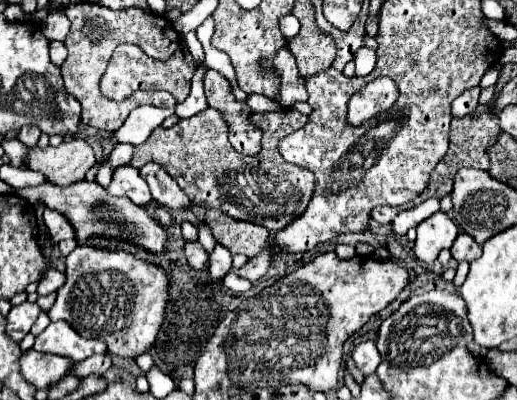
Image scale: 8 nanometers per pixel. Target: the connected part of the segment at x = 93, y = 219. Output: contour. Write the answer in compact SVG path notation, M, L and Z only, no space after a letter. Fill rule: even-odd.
M82 180L82 182L70 184L70 186L56 186L56 184L44 182L38 188L22 188L16 192L18 192L18 196L26 198L30 204L34 204L36 200L44 200L44 204L48 208L54 208L54 210L60 210L62 214L66 214L66 218L74 226L76 238L80 242L90 236L102 234L102 236L112 236L112 238L122 236L124 240L144 246L150 252L162 252L162 248L166 244L166 230L144 208L136 206L128 198L110 196L106 192L106 188L102 188L98 182Z

